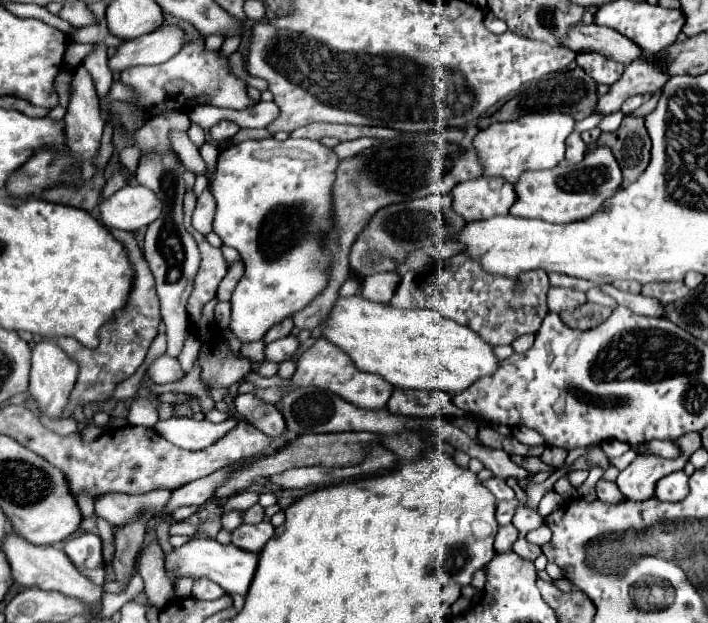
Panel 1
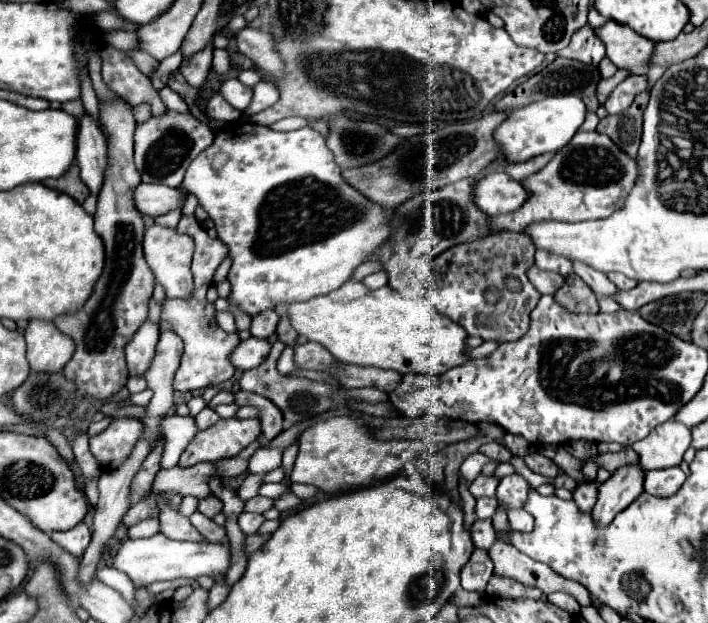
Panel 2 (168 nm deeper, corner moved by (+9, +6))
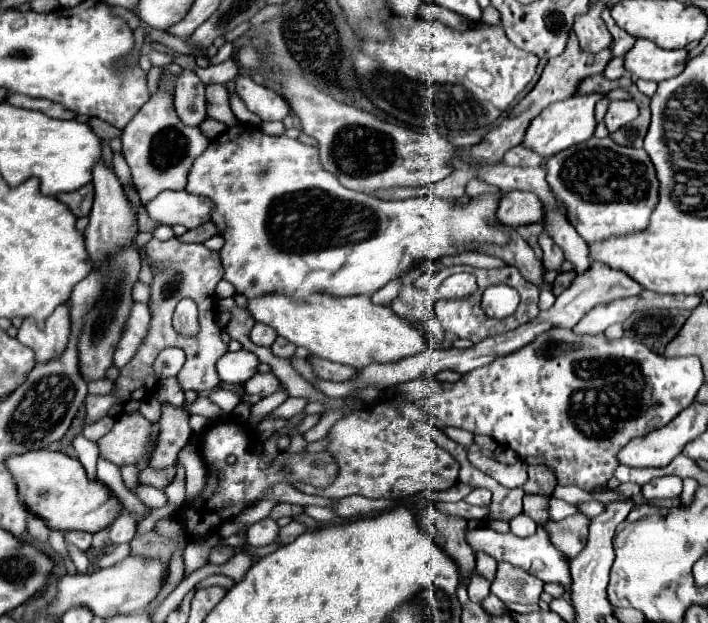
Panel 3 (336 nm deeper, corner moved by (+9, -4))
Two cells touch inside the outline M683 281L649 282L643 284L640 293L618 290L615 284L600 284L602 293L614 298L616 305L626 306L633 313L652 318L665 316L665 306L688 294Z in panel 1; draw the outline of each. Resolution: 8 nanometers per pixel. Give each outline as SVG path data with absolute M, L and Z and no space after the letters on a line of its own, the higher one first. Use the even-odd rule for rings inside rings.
M683 281L649 282L642 285L640 294L658 298L658 301L664 302L667 305L688 294L688 287L683 283Z
M600 284L600 287L602 288L602 293L614 298L616 305L626 306L635 314L652 318L662 318L665 316L666 305L664 302L658 301L658 298L618 290L615 284Z

